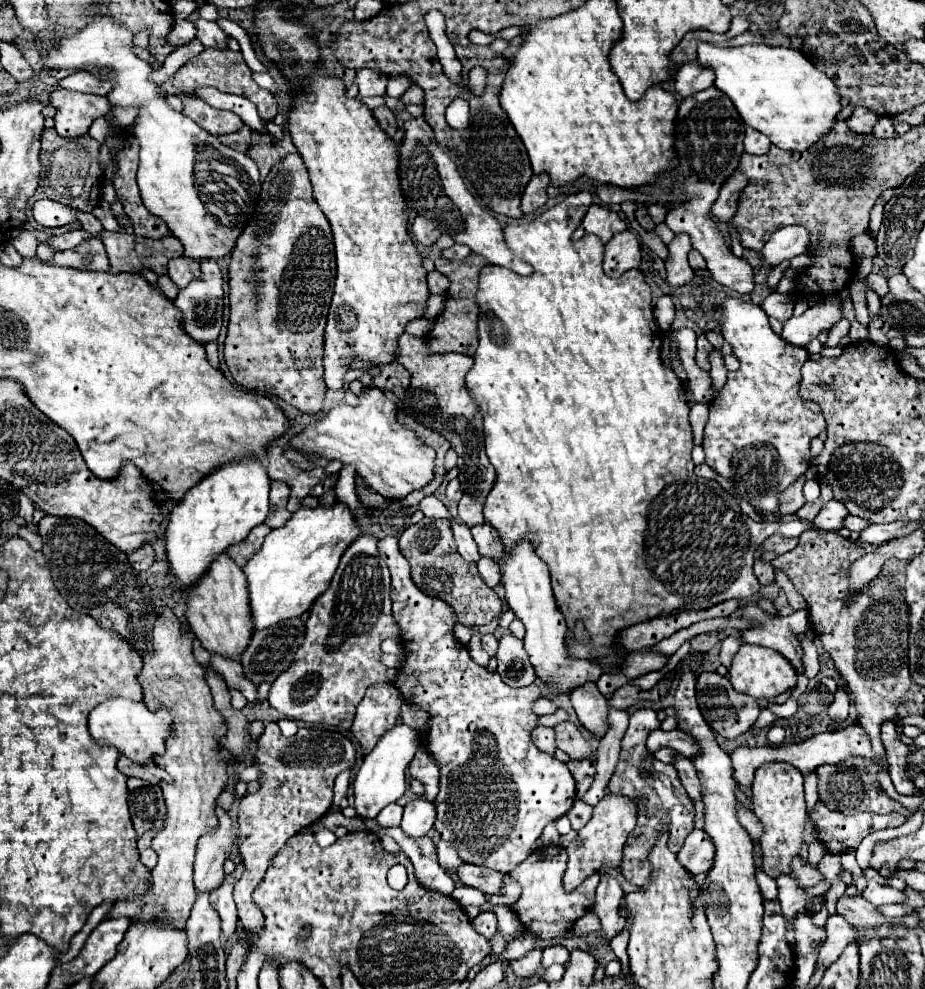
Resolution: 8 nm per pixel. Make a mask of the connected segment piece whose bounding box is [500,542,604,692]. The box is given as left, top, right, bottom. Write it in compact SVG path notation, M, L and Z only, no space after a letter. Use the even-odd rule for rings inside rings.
M522 542L516 544L510 554L506 554L504 562L500 564L502 570L502 584L506 588L506 602L510 610L520 618L526 626L526 638L524 648L530 656L530 664L536 672L536 676L556 692L572 692L586 682L598 682L598 678L604 674L598 662L592 660L574 660L566 656L564 648L564 634L566 634L566 620L560 614L552 586L550 586L550 574L546 564L536 556L532 544Z

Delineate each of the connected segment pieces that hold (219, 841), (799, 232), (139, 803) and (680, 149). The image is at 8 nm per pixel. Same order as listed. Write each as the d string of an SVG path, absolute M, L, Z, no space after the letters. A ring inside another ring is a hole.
M216 808L216 816L220 820L216 832L206 834L198 842L196 862L194 862L194 888L196 892L212 892L216 886L224 882L224 862L226 852L236 842L232 832L232 820L222 810Z
M784 226L770 236L760 256L768 266L778 266L782 260L792 260L798 254L806 254L810 244L810 236L806 228L800 226Z
M128 778L128 806L138 836L148 830L160 832L160 828L164 828L166 804L160 786L152 786L140 778Z
M714 86L694 96L688 96L680 104L678 118L676 118L676 154L680 164L672 174L684 182L678 182L672 192L680 198L686 198L688 202L674 206L672 210L668 210L668 216L666 216L666 226L674 234L680 234L680 232L690 234L692 246L708 262L708 270L712 278L718 284L732 288L740 296L750 294L754 290L754 270L748 262L732 254L730 246L726 244L726 238L720 234L714 220L710 218L710 208L714 200L718 198L718 190L722 182L738 168L740 156L744 154L744 148L742 148L744 130L746 130L746 124L744 120L740 120L740 114L736 112L736 106L732 104L732 100L728 100L728 96L724 96Z

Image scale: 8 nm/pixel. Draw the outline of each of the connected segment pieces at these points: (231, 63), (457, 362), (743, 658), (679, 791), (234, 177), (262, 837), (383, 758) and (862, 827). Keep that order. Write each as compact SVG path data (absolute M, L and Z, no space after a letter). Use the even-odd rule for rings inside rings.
M206 48L202 54L194 56L188 64L184 64L176 74L174 74L174 86L178 88L198 88L198 86L214 86L222 92L230 92L230 94L242 94L246 98L250 98L256 106L258 106L258 114L264 122L270 122L276 116L276 100L274 96L264 90L258 88L258 84L252 80L252 70L246 66L242 52L234 52L234 50L216 50L216 48Z
M404 334L398 342L400 354L398 362L412 374L412 388L406 390L402 406L408 416L418 418L420 424L438 430L446 440L450 440L452 448L458 452L458 468L460 482L464 488L464 498L458 502L458 516L470 528L476 524L484 524L484 502L492 484L496 482L496 470L492 468L486 452L484 452L484 424L480 416L478 404L466 390L466 374L474 364L472 356L464 356L458 352L434 354L428 352L424 338L416 338Z
M752 644L740 646L740 650L732 660L728 678L738 692L744 692L756 700L758 698L770 700L782 692L796 688L796 670L792 668L792 664L788 664L788 660L784 660L784 656L778 654L776 650L764 648L764 646L752 646Z
M636 710L630 716L630 726L622 738L622 752L616 766L614 776L610 778L608 790L612 794L628 796L638 806L638 824L624 846L624 860L622 860L622 876L634 884L636 888L644 886L644 880L652 874L652 868L644 864L644 856L648 856L648 848L656 844L656 836L660 836L660 828L664 828L664 820L668 820L668 846L672 852L680 852L686 836L694 830L694 802L684 792L680 784L678 772L674 766L652 766L654 758L646 748L648 732L660 728L660 720L656 718L654 710Z
M96 16L94 24L62 40L56 38L56 26L48 22L44 36L44 42L52 44L46 58L50 68L62 70L86 64L96 64L98 70L108 68L112 80L116 78L116 86L108 94L110 104L140 108L132 128L140 140L140 198L142 204L162 218L170 232L182 240L184 254L190 260L220 260L230 254L258 204L260 176L254 160L220 144L216 136L202 130L194 120L174 112L164 96L156 94L158 86L148 80L150 66L134 56L132 32L116 26L110 16Z
M268 722L264 734L258 740L254 752L254 764L260 770L260 790L240 800L238 810L238 848L246 866L244 876L234 888L234 902L238 906L238 918L244 928L254 936L260 936L264 928L264 916L252 902L252 892L264 878L272 856L284 846L284 842L320 820L332 806L332 786L340 772L350 770L356 762L354 744L340 732L300 728L296 736L282 736L276 722Z
M396 724L392 730L388 730L382 740L376 744L376 748L364 758L356 778L354 778L354 798L356 798L356 814L360 818L376 818L380 810L406 792L406 766L412 762L412 756L416 754L418 748L418 732L412 730L406 724Z
M824 802L810 810L808 816L818 832L818 840L826 846L830 854L840 854L846 850L856 850L858 844L872 834L874 830L882 828L898 828L904 824L904 816L892 812L886 816L876 814L858 814L858 816L844 816L840 812L830 810Z

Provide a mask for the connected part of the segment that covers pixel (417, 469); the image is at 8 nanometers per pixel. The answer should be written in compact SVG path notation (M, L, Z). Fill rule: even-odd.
M366 388L360 396L360 406L356 408L338 404L324 414L320 422L310 424L304 434L292 438L290 444L306 454L340 460L342 464L356 464L356 472L368 482L368 486L390 500L402 500L434 480L436 452L430 446L424 446L414 430L398 422L396 404L378 388Z

